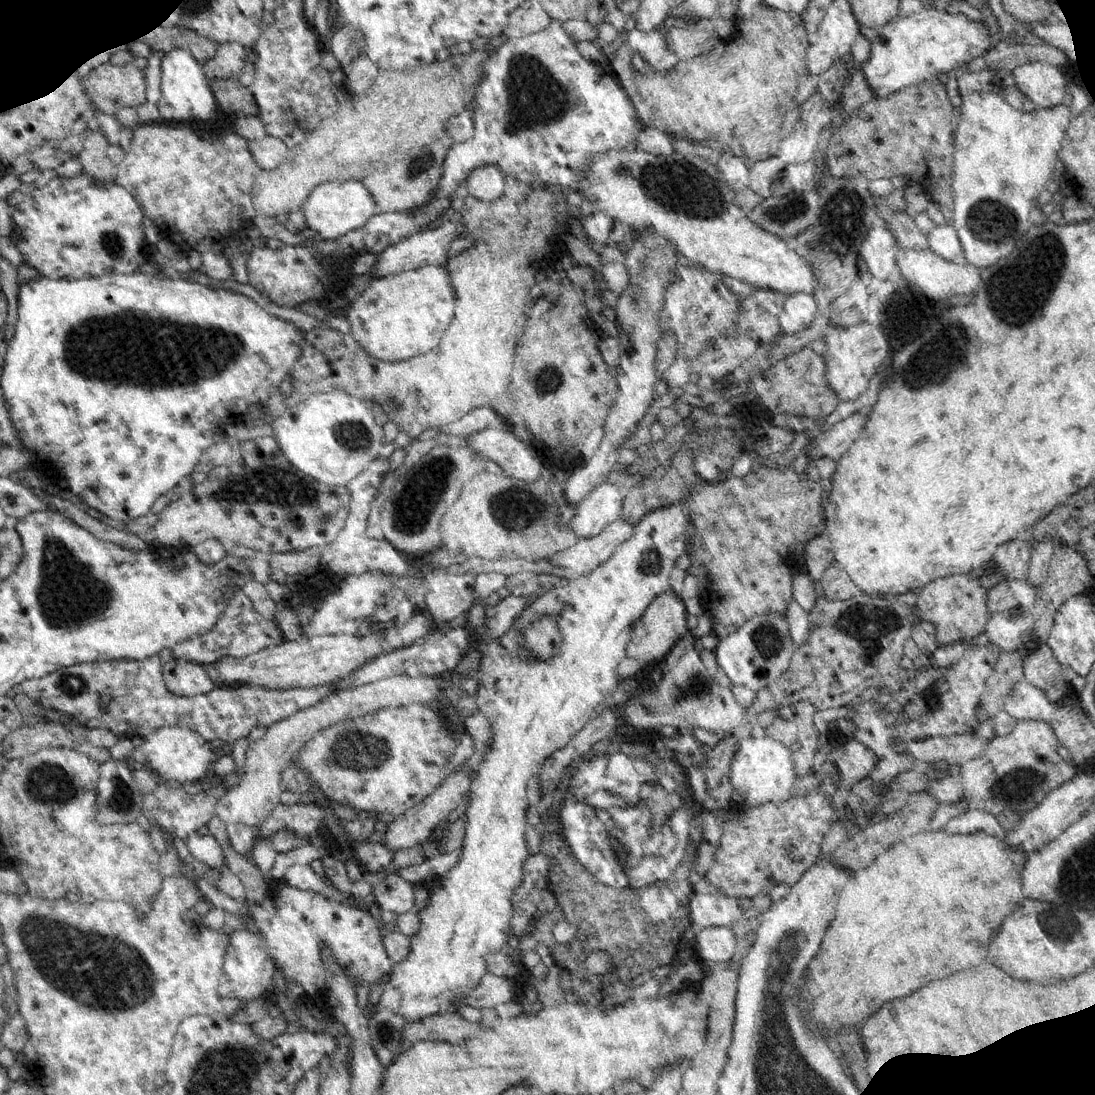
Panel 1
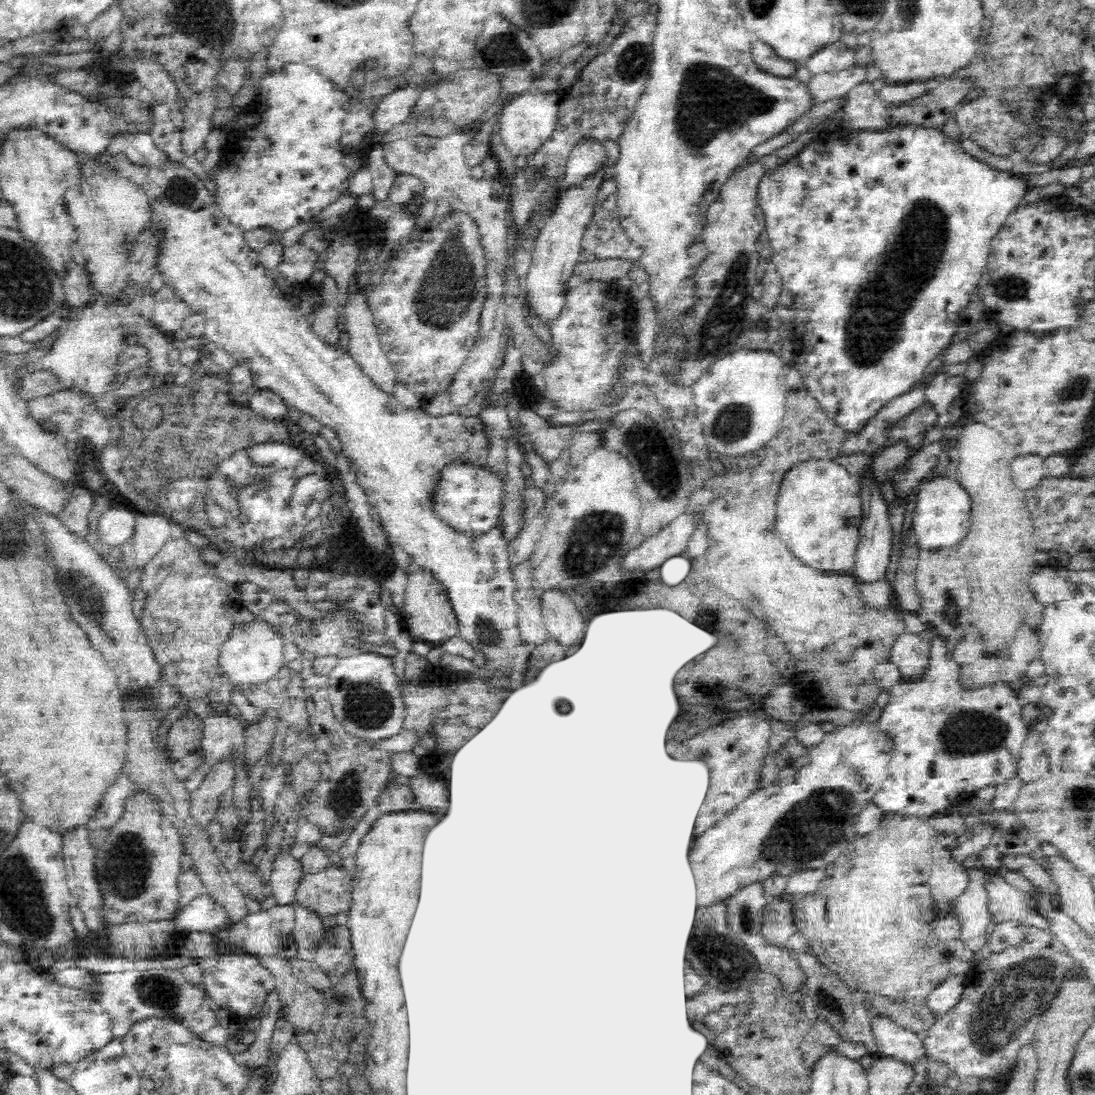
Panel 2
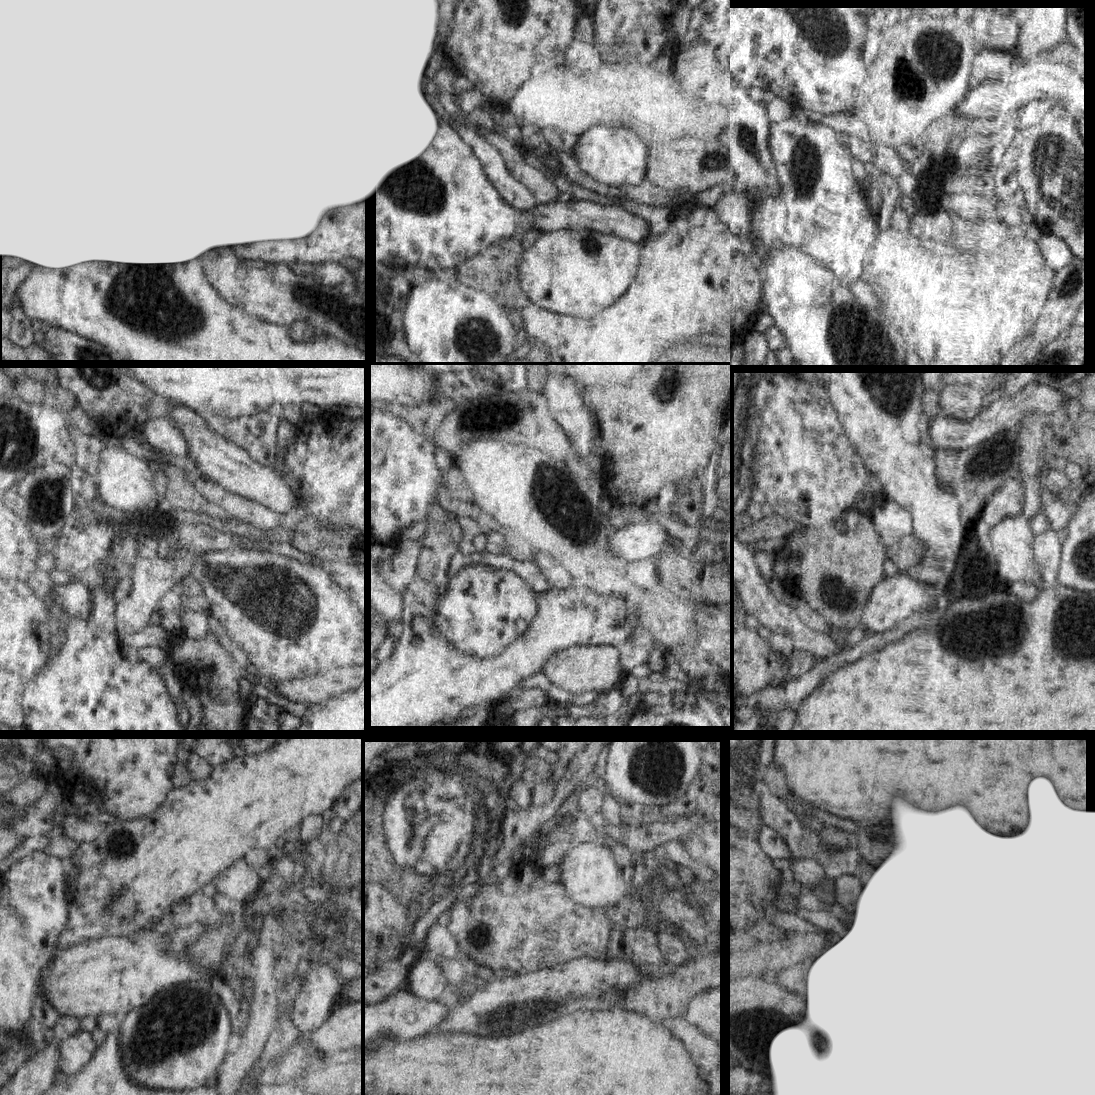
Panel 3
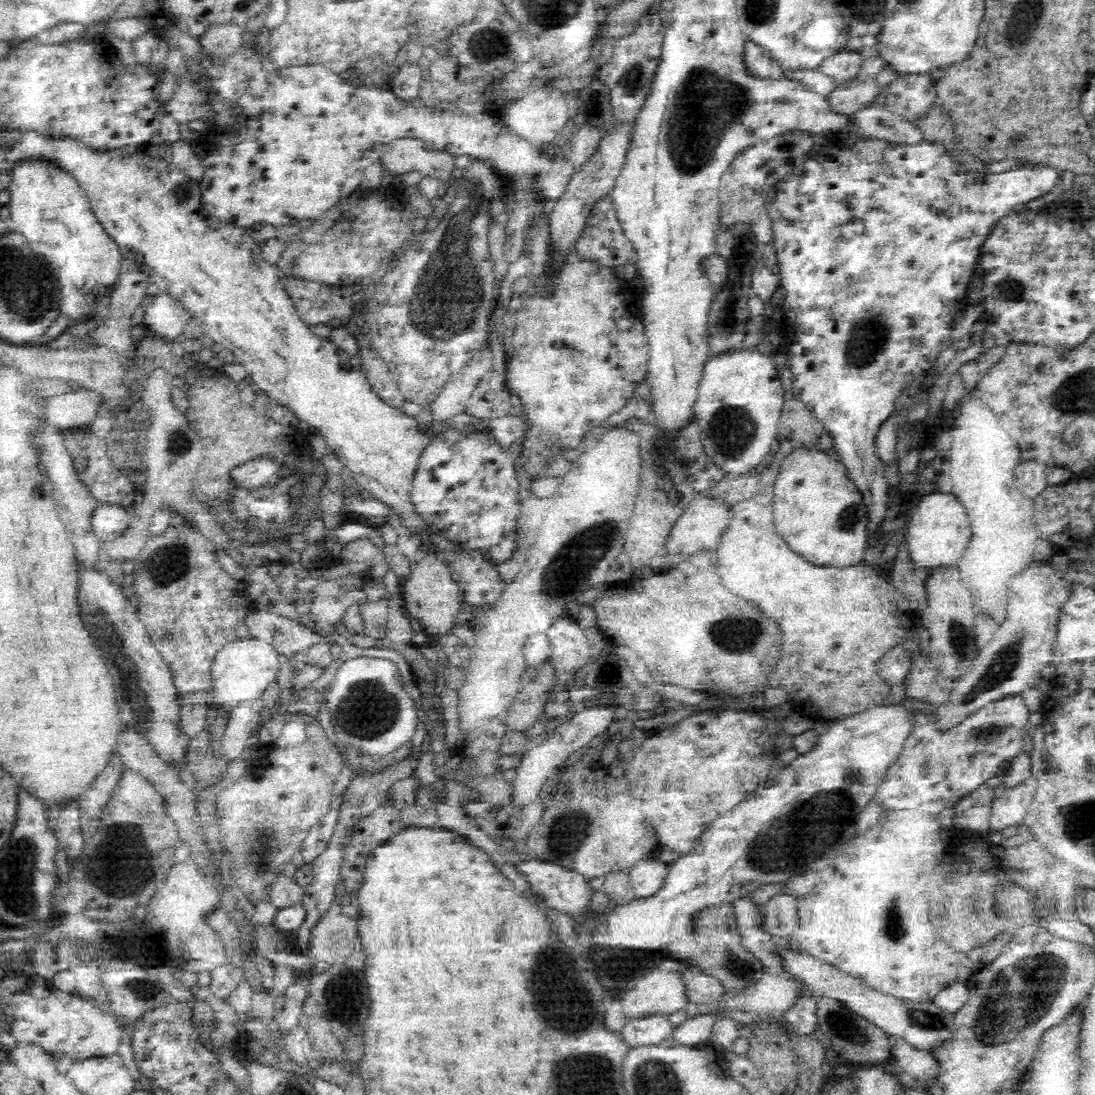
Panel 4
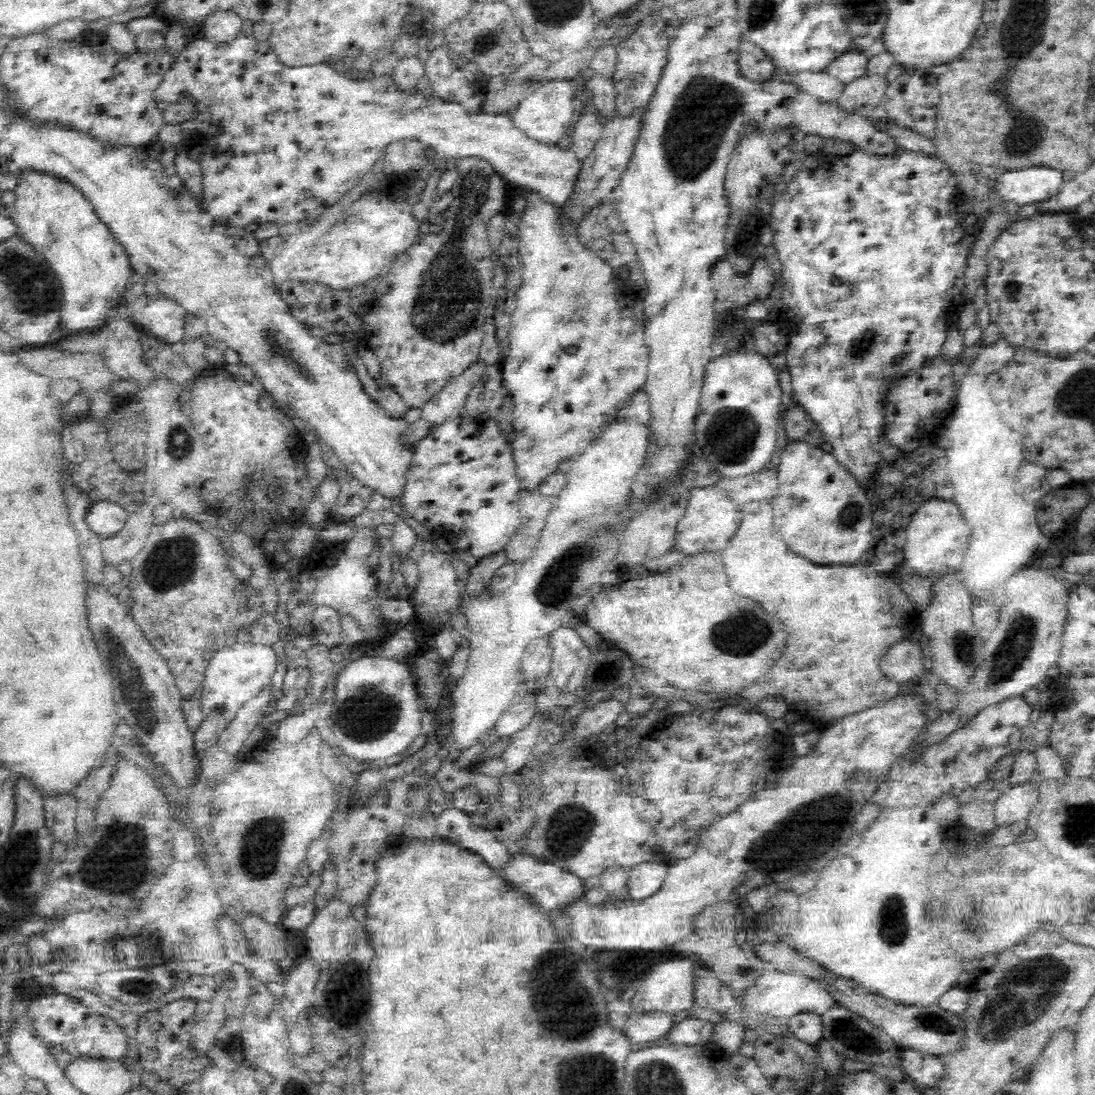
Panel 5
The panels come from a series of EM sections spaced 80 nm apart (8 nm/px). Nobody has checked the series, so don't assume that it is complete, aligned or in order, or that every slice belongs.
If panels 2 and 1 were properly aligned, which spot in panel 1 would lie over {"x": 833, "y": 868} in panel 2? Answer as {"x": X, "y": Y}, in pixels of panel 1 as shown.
{"x": 713, "y": 151}

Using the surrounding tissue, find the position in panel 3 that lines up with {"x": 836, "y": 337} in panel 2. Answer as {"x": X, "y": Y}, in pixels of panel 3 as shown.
{"x": 409, "y": 219}

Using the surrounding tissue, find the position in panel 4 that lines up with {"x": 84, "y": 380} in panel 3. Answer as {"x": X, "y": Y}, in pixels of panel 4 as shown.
{"x": 622, "y": 61}

